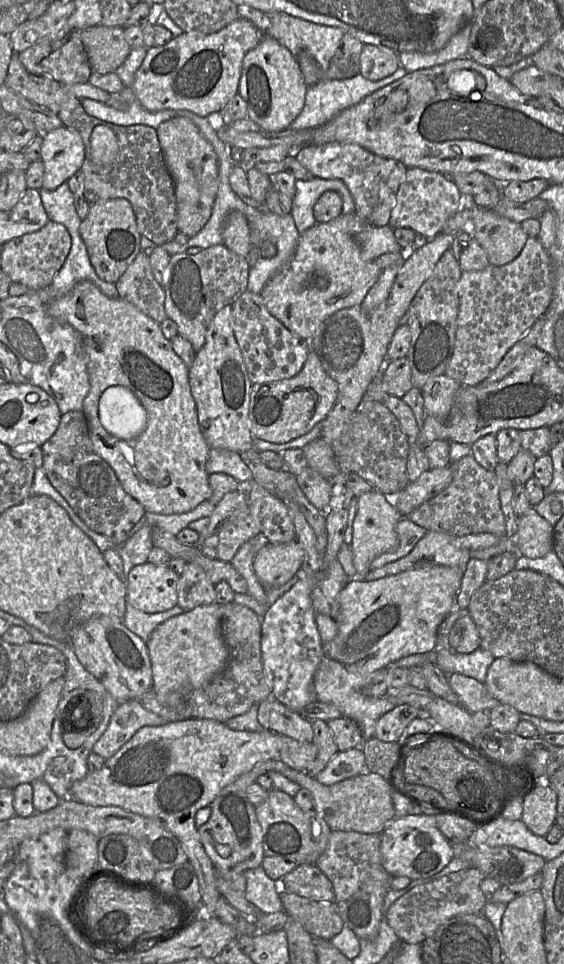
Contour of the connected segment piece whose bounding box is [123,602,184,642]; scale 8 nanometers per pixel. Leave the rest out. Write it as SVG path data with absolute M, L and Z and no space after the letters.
M127 602L123 623L130 631L146 642L158 625L182 612L184 612L183 609L177 604L167 611L149 614L134 608Z

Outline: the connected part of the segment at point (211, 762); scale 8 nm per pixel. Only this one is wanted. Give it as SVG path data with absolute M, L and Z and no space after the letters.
M187 718L161 726L144 726L107 759L101 769L75 781L69 797L91 806L118 806L144 817L160 819L178 838L194 868L202 896L199 913L202 912L206 917L216 917L216 905L223 897L217 886L216 869L201 843L195 815L199 809L210 806L223 788L252 770L257 763L277 759L280 749L281 735L275 732L267 729L261 732L233 730L216 720Z

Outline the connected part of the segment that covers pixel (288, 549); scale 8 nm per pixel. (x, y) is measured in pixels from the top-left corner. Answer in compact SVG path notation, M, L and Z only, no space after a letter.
M295 539L285 544L267 542L254 556L256 577L266 591L278 589L300 570L303 550Z

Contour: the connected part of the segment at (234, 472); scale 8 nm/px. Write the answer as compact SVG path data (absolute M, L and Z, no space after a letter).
M210 448L205 469L208 475L213 473L230 475L241 485L253 480L252 471L242 461L240 454L226 449Z

